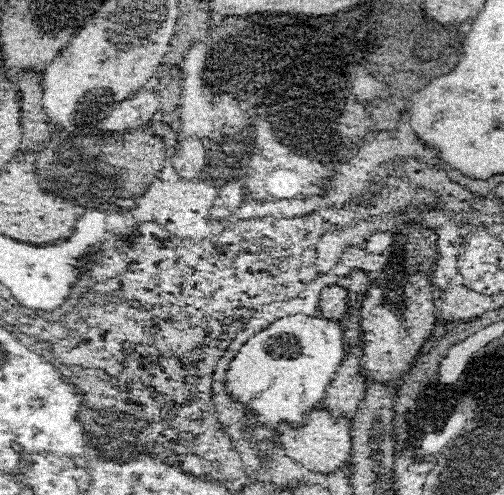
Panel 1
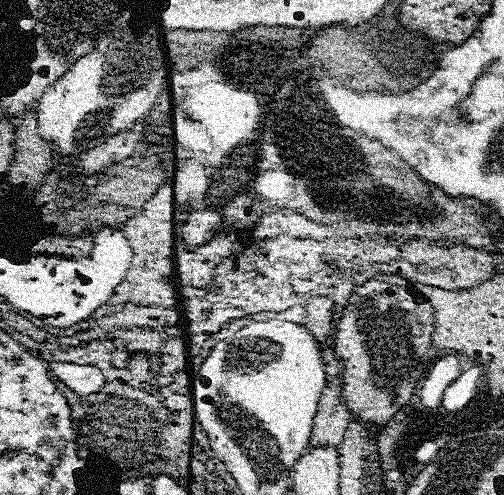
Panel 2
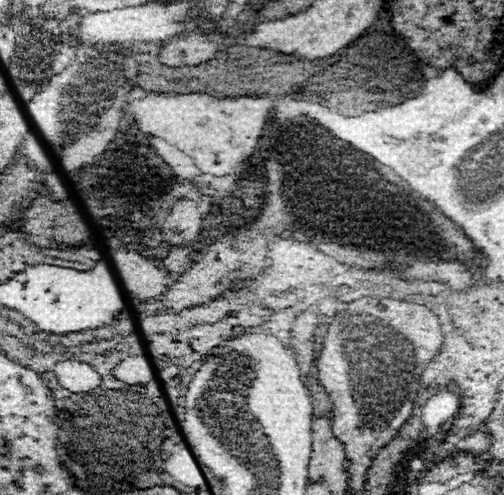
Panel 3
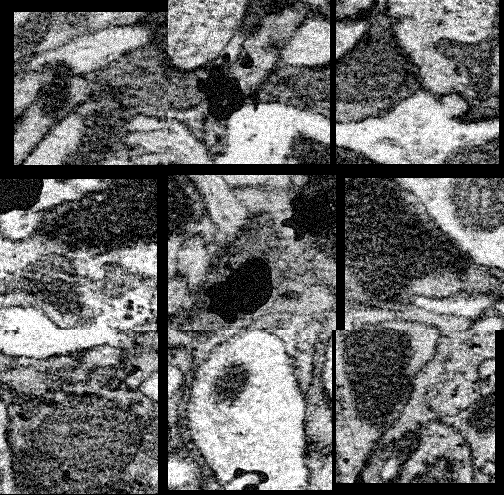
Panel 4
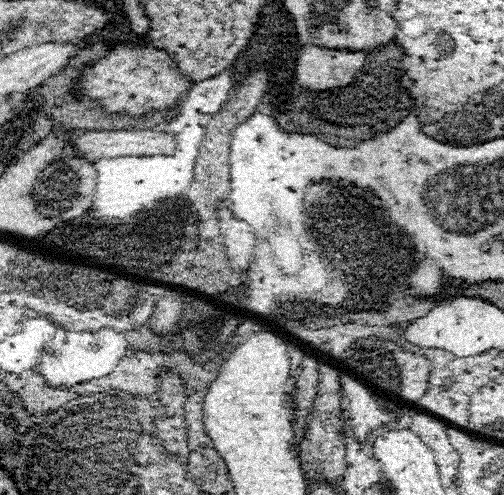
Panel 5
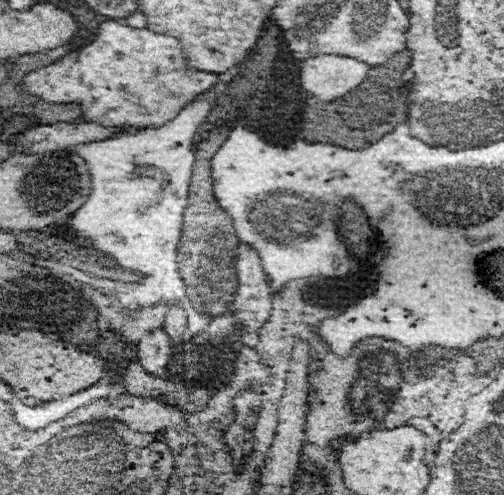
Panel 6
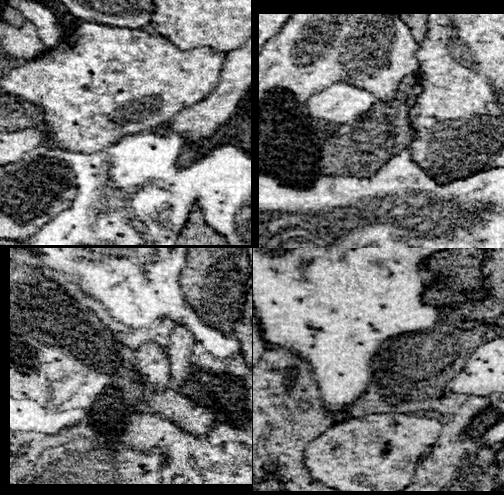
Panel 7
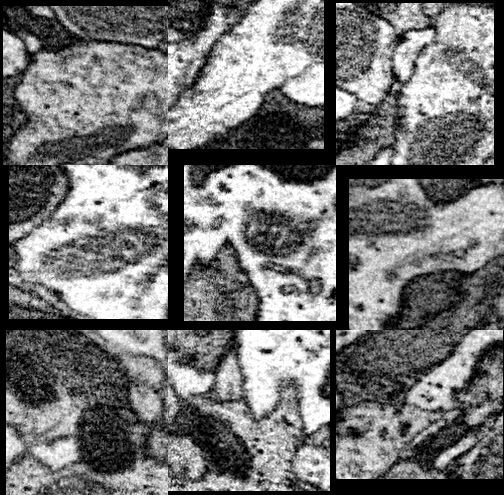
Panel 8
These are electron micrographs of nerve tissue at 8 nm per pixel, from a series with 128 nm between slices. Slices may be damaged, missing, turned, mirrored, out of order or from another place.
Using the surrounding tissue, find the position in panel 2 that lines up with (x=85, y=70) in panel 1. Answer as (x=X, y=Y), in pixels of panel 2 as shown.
(x=99, y=70)

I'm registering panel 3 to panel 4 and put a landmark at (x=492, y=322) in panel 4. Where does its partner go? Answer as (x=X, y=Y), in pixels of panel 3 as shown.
(x=478, y=313)

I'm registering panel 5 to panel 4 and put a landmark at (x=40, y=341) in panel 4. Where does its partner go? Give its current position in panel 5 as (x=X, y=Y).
(x=54, y=333)

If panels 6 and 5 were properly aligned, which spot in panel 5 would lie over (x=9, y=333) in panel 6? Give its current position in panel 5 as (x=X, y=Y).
(x=13, y=323)

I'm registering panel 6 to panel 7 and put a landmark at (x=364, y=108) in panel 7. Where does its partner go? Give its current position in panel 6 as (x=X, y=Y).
(x=357, y=95)

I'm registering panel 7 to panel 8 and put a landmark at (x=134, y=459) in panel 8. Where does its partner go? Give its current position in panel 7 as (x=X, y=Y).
(x=138, y=449)

